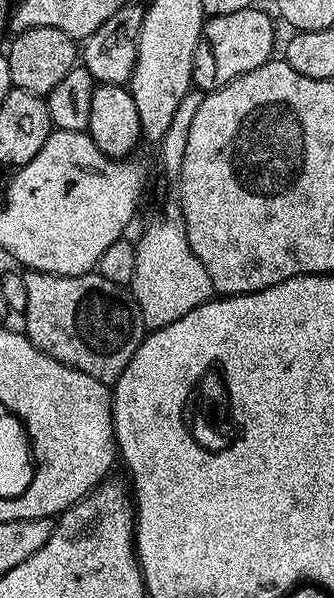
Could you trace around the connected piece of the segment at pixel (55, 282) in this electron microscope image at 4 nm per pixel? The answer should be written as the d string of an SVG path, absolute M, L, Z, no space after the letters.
M27 270L23 279L29 292L29 304L21 311L21 318L22 329L28 340L41 352L53 356L53 360L77 372L85 372L85 376L93 376L93 380L115 383L121 372L125 372L129 360L133 360L133 352L137 352L145 337L141 308L130 289L125 286L115 287L113 280L105 280L105 276L97 272L81 276L57 276L43 274L40 270Z

